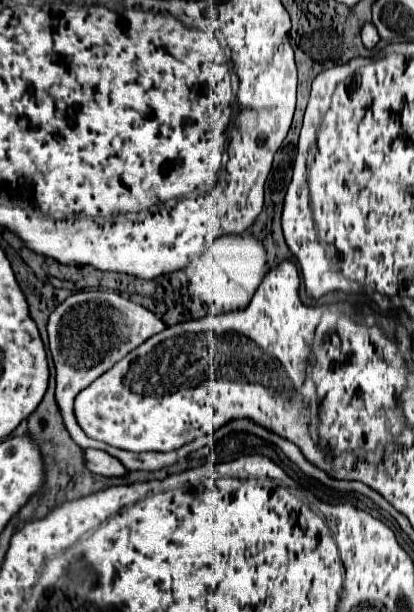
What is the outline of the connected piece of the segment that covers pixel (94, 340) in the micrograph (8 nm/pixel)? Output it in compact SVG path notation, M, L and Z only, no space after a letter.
M92 290L92 292L76 292L68 296L52 314L48 320L48 336L50 336L50 352L56 366L56 402L62 410L64 424L74 438L76 444L82 448L98 448L114 458L118 458L128 470L144 470L144 472L156 472L160 468L176 464L182 456L180 450L176 452L128 452L112 448L104 442L96 442L88 438L76 418L74 418L74 398L80 390L90 386L98 376L102 376L106 370L110 370L118 360L122 360L128 352L144 344L150 336L162 332L166 324L148 308L130 302L128 298L112 292L112 290Z

